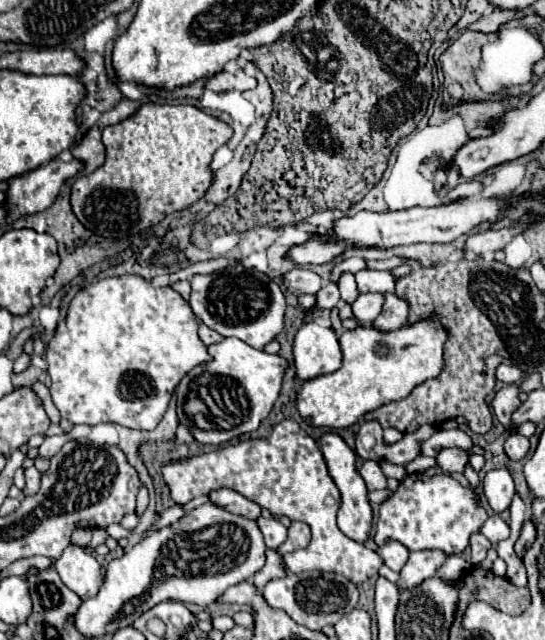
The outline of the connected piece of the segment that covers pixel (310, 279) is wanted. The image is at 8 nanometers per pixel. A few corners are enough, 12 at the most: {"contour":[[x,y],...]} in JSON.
{"contour":[[297,267],[283,275],[295,293],[317,293],[323,281],[317,273]]}

